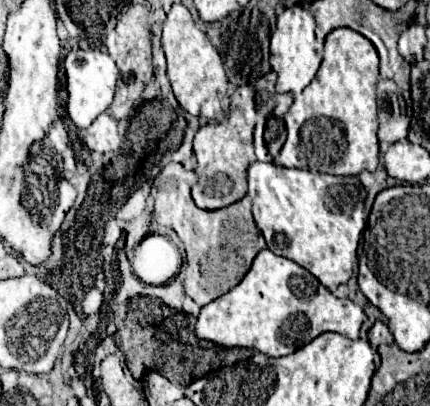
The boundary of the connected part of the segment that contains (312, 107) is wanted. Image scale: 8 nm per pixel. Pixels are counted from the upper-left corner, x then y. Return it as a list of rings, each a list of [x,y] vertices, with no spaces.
[[[336,28],[326,36],[324,44],[324,60],[314,76],[314,82],[306,86],[294,100],[288,114],[286,114],[286,130],[288,138],[286,144],[282,146],[276,164],[286,166],[286,168],[300,168],[300,170],[310,170],[310,172],[324,172],[324,174],[338,174],[338,176],[352,176],[360,174],[364,170],[374,172],[380,164],[380,148],[377,138],[378,118],[376,83],[379,75],[378,52],[374,50],[374,44],[358,34],[352,28]]]

